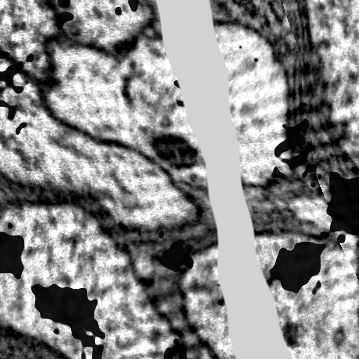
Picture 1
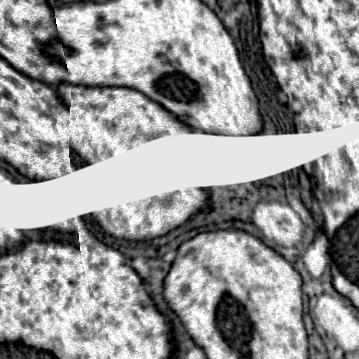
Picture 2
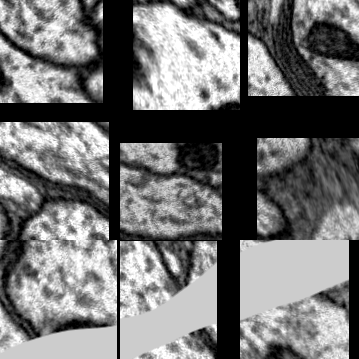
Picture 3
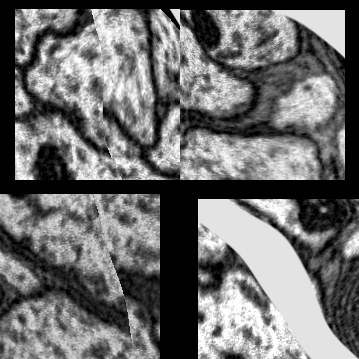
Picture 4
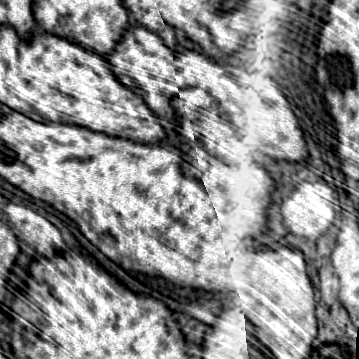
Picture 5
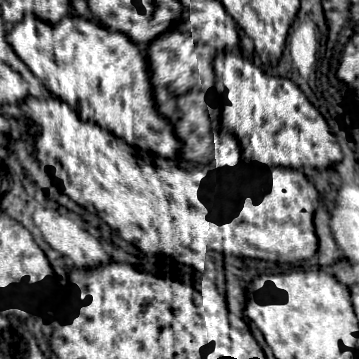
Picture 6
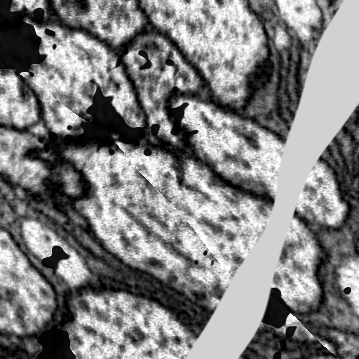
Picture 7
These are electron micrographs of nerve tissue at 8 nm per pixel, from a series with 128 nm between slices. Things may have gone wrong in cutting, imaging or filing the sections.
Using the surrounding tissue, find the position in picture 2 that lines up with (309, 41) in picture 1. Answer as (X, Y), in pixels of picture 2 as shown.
(256, 45)

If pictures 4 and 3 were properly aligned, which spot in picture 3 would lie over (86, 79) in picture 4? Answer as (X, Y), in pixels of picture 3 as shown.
(16, 12)

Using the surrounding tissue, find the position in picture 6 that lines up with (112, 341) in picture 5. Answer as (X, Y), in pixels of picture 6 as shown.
(133, 313)

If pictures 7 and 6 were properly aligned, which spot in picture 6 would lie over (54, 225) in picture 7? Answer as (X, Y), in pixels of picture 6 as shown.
(84, 224)

